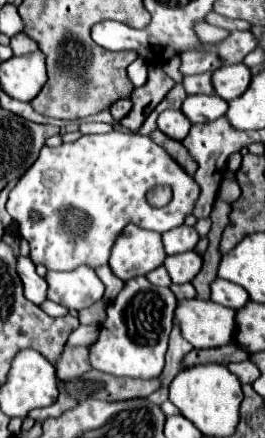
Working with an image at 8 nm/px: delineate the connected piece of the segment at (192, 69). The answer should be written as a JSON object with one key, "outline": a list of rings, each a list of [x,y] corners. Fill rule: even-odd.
{"outline":[[[187,52],[181,54],[181,74],[201,74],[207,70],[215,70],[221,66],[221,60],[215,54],[203,54],[203,52]]]}

